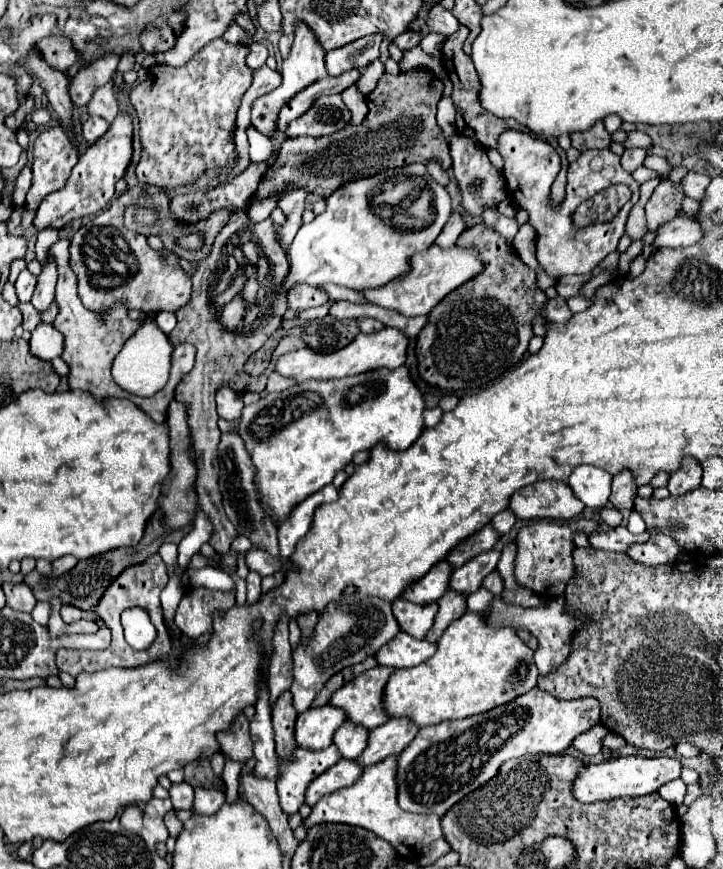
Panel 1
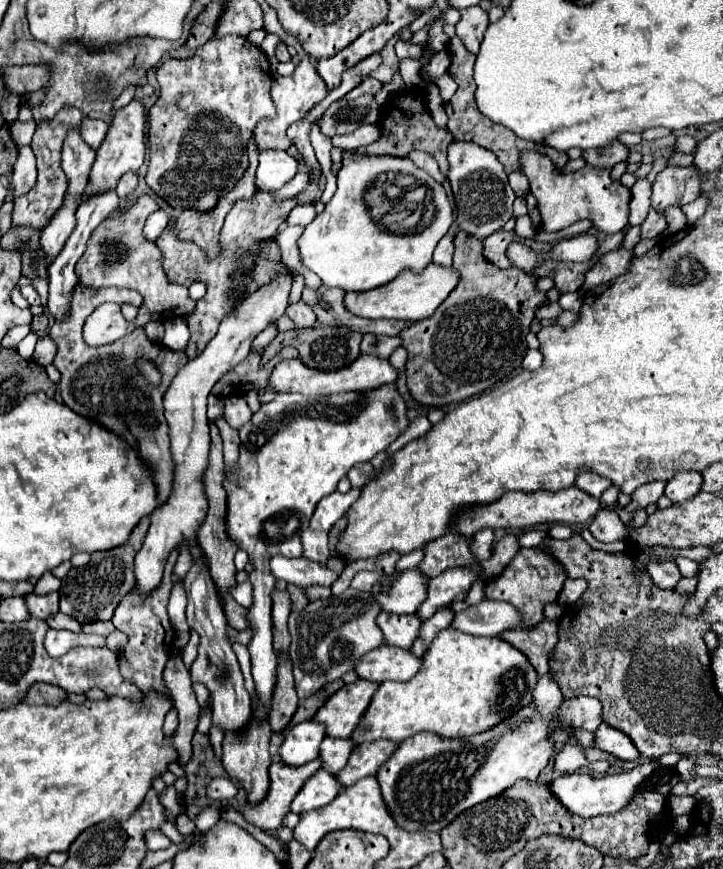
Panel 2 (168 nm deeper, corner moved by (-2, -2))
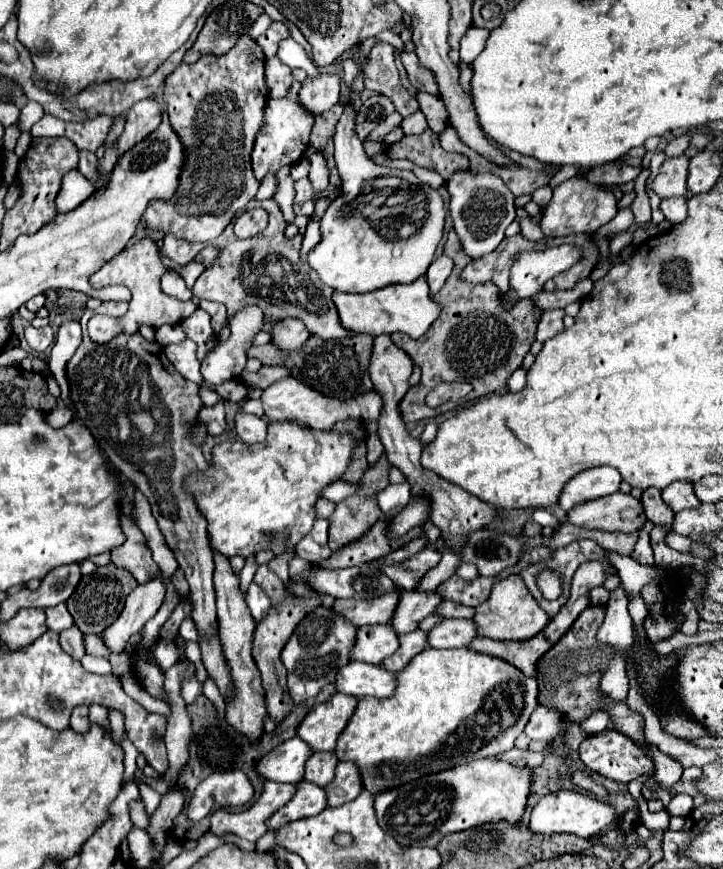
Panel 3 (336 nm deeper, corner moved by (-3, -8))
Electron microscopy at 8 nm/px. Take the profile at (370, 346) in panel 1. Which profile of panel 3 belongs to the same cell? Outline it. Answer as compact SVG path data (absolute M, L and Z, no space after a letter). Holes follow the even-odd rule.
M291 376L289 378L283 378L283 380L277 380L269 388L265 388L263 394L261 394L261 402L263 402L263 408L265 408L265 418L269 422L295 420L303 428L313 428L313 430L327 430L337 420L345 420L345 418L377 420L377 416L381 416L381 408L383 408L383 400L381 400L381 396L375 390L369 392L369 394L357 396L355 400L339 402L339 400L331 400L331 398L327 398L323 394L313 392L311 388L307 388L305 384L299 384Z

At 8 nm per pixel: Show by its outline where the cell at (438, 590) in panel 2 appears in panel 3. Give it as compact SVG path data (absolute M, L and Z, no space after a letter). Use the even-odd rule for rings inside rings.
M407 590L399 596L399 602L397 602L397 608L389 620L391 628L395 628L397 634L407 634L407 632L413 632L419 622L429 616L437 604L441 602L443 598L437 594L437 592L431 592L431 594L425 594L425 592L415 592L415 590Z

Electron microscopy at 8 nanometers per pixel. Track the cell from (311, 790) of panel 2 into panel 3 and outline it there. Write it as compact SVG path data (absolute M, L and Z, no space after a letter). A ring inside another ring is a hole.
M303 780L301 784L297 784L295 796L285 806L281 806L279 812L275 812L265 824L267 824L267 830L277 830L283 824L289 824L293 820L315 816L323 812L325 808L327 808L325 790L317 788L315 784L307 784Z

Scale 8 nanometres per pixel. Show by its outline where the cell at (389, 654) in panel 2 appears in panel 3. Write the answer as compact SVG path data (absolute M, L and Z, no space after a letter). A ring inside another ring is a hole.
M349 662L341 672L337 672L335 690L347 696L373 696L389 698L397 686L395 674L383 670L377 664Z

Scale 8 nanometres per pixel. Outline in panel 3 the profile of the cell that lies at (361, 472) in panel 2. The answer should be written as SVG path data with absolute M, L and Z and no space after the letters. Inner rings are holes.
M369 434L367 436L367 460L369 464L375 464L375 460L379 460L379 456L385 452L381 440L377 434Z

